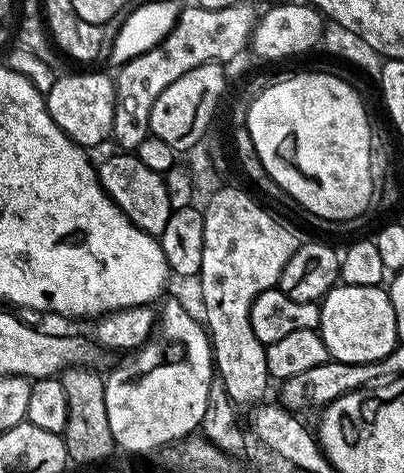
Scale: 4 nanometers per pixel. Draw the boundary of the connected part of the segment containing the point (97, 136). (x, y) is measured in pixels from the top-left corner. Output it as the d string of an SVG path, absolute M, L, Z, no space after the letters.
M82 69L79 75L59 74L52 89L45 92L46 108L55 125L84 149L98 147L111 138L114 116L114 79L94 69Z

